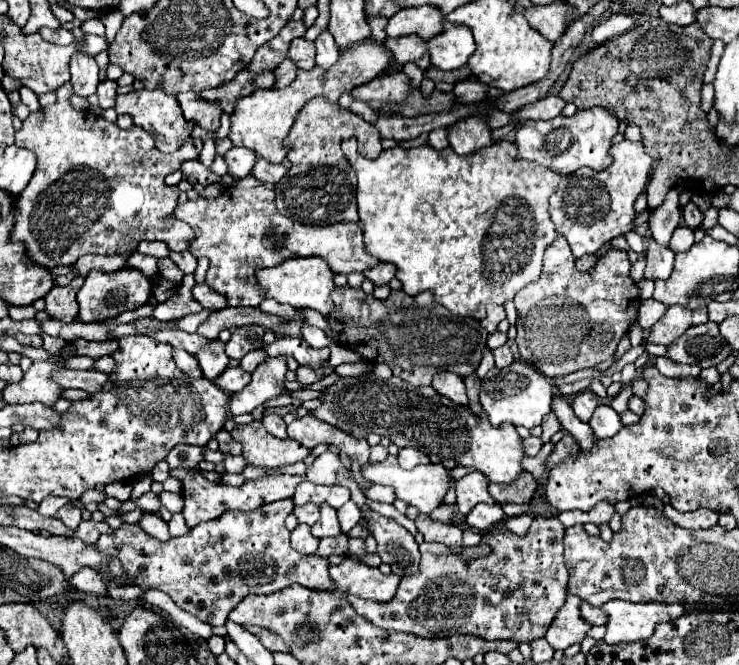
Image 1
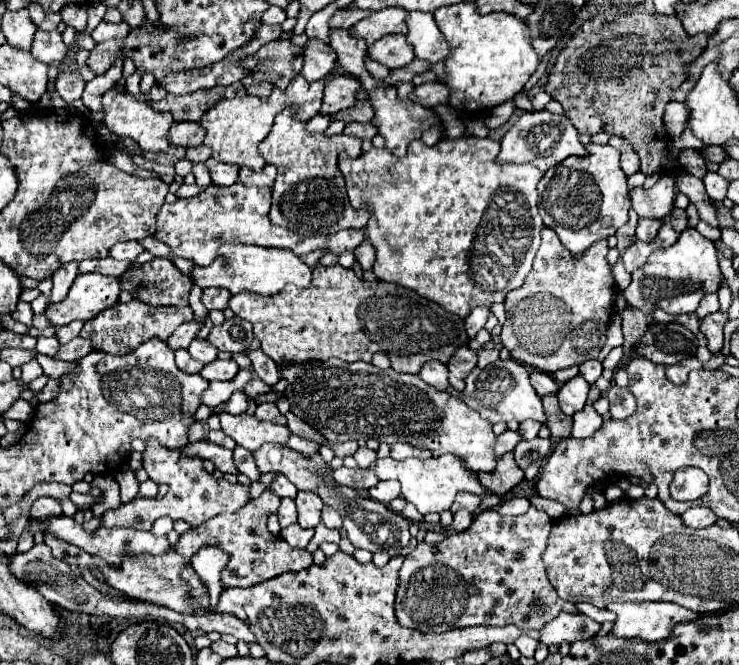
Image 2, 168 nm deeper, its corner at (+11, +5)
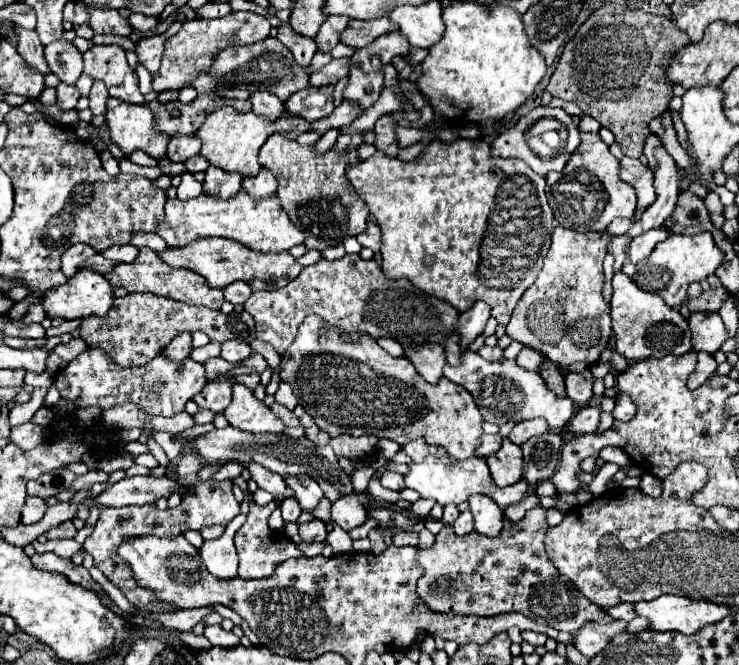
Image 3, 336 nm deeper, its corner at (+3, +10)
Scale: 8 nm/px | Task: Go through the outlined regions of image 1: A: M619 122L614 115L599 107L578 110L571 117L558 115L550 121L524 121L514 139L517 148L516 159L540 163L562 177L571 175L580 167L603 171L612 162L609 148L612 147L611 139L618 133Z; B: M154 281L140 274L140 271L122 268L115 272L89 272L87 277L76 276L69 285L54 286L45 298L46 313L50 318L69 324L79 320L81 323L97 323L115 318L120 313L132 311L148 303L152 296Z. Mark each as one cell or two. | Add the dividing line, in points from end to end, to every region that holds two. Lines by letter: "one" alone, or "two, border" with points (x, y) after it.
A: one
B: two, border (84, 277), (83, 283), (75, 296), (77, 319)

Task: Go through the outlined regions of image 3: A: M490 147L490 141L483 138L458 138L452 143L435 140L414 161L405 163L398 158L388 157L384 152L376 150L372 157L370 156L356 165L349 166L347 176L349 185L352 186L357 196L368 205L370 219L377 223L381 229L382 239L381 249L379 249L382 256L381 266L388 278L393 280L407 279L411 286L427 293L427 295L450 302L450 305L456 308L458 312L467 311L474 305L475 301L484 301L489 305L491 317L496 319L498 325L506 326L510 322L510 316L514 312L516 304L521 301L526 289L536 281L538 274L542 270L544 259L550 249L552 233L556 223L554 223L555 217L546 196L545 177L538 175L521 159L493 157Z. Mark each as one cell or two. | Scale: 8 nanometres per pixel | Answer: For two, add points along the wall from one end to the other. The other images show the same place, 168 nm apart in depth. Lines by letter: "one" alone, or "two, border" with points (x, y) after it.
A: one

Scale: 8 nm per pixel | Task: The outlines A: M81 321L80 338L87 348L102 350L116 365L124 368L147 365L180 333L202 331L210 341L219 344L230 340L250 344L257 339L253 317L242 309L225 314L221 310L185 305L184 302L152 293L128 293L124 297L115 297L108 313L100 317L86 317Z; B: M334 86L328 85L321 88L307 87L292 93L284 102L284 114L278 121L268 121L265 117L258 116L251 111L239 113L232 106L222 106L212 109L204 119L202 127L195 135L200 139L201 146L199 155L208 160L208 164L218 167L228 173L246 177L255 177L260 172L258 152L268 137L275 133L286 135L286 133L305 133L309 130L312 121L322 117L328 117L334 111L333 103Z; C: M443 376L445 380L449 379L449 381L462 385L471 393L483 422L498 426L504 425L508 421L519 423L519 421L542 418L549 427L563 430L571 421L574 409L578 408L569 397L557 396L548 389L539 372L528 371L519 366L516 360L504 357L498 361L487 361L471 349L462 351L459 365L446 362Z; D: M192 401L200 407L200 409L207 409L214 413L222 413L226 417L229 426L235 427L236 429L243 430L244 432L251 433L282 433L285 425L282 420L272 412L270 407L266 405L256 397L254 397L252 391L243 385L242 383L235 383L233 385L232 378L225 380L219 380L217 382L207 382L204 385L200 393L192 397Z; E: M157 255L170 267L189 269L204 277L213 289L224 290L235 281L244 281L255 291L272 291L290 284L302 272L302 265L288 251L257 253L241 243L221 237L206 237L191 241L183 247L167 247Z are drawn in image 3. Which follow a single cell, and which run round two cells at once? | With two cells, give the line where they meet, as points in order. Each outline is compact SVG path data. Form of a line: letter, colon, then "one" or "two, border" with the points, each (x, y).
A: one
B: two, border (285, 112), (293, 113), (310, 122)
C: one
D: two, border (233, 385), (231, 387), (230, 402), (222, 412)
E: one

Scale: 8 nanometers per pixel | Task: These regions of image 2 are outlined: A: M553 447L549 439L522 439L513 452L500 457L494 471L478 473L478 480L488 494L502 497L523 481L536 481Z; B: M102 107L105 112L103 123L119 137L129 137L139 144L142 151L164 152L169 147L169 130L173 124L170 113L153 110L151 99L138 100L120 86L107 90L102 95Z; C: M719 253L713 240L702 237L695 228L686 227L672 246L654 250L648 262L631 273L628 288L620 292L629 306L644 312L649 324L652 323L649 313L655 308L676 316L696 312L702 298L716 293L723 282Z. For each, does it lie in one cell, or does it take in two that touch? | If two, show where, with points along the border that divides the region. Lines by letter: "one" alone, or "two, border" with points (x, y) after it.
A: two, border (513, 452), (515, 463), (520, 468), (525, 480)
B: one
C: one

